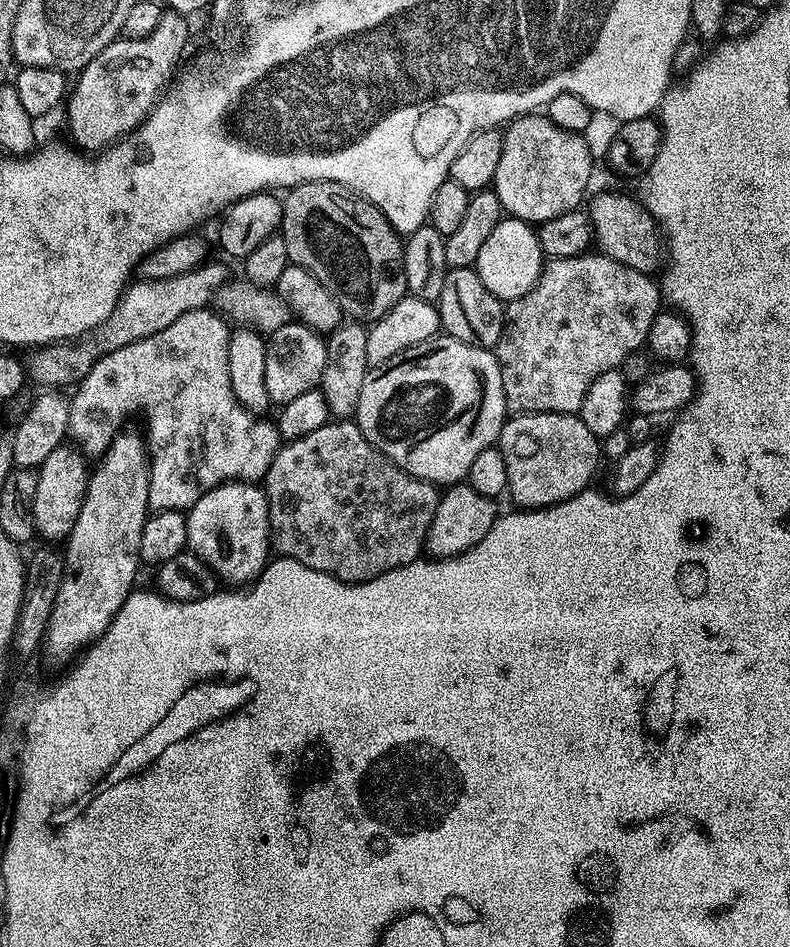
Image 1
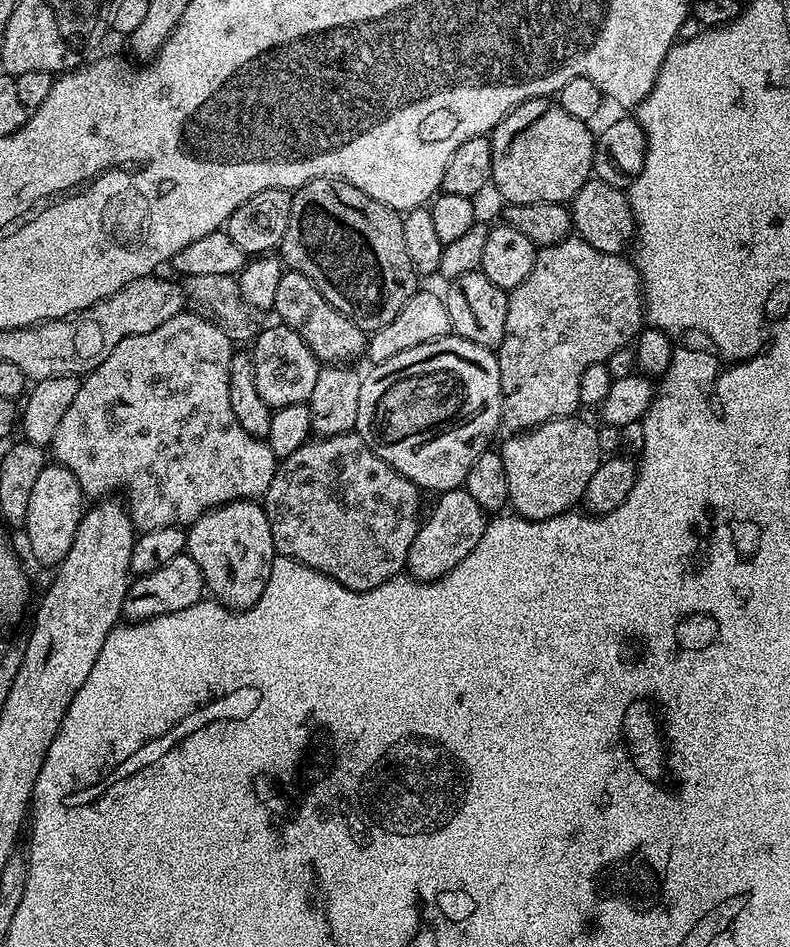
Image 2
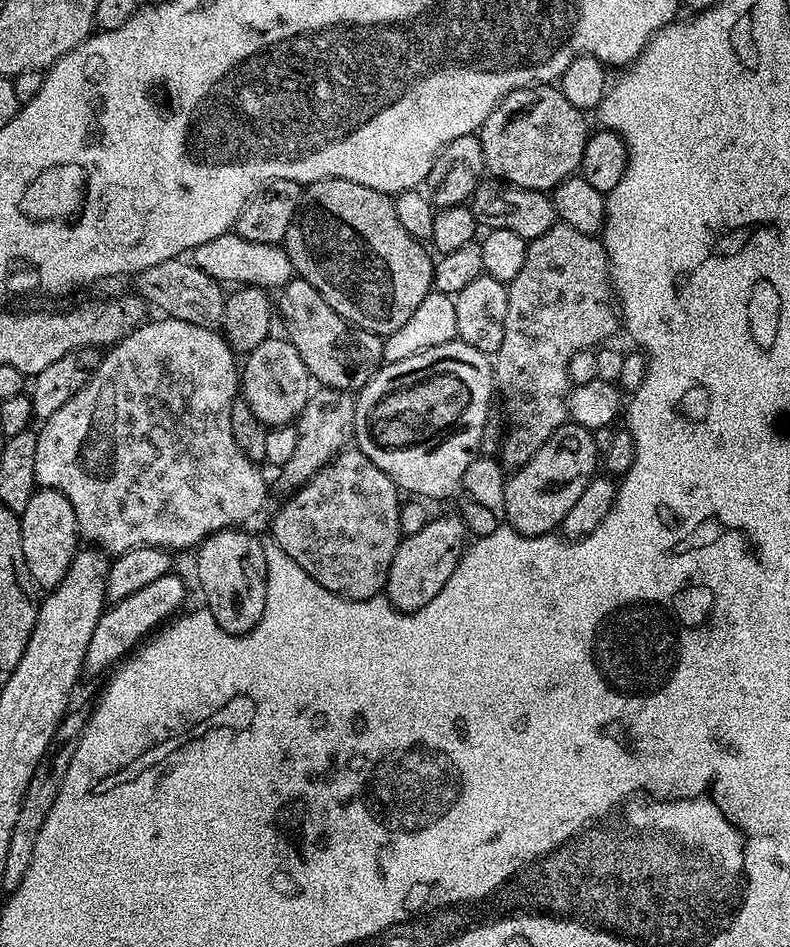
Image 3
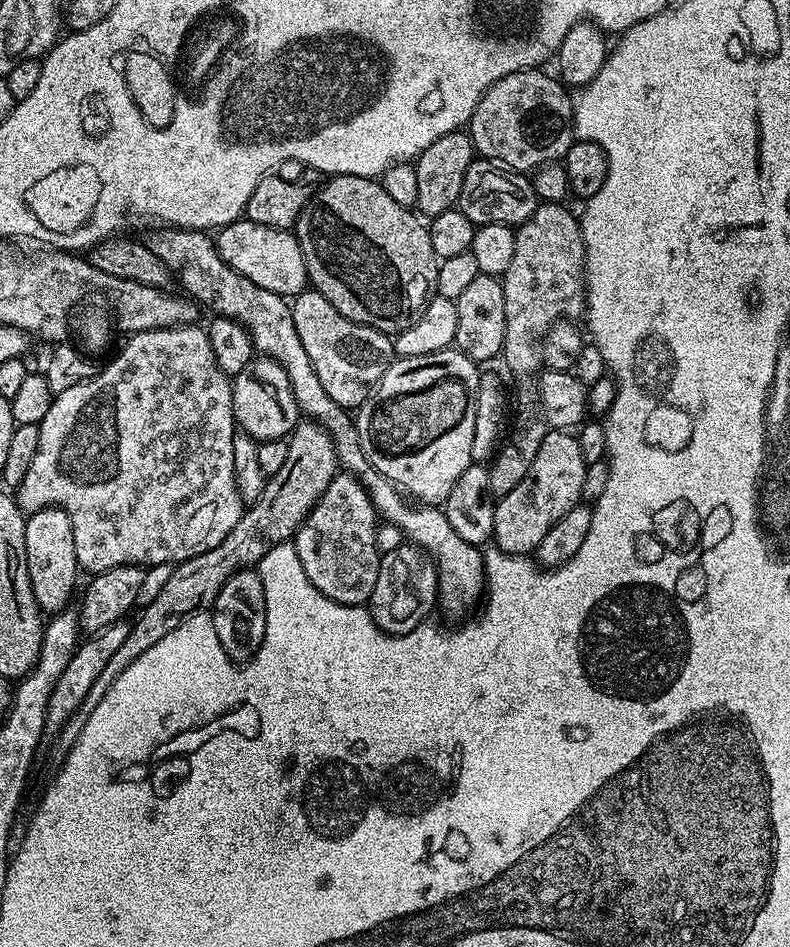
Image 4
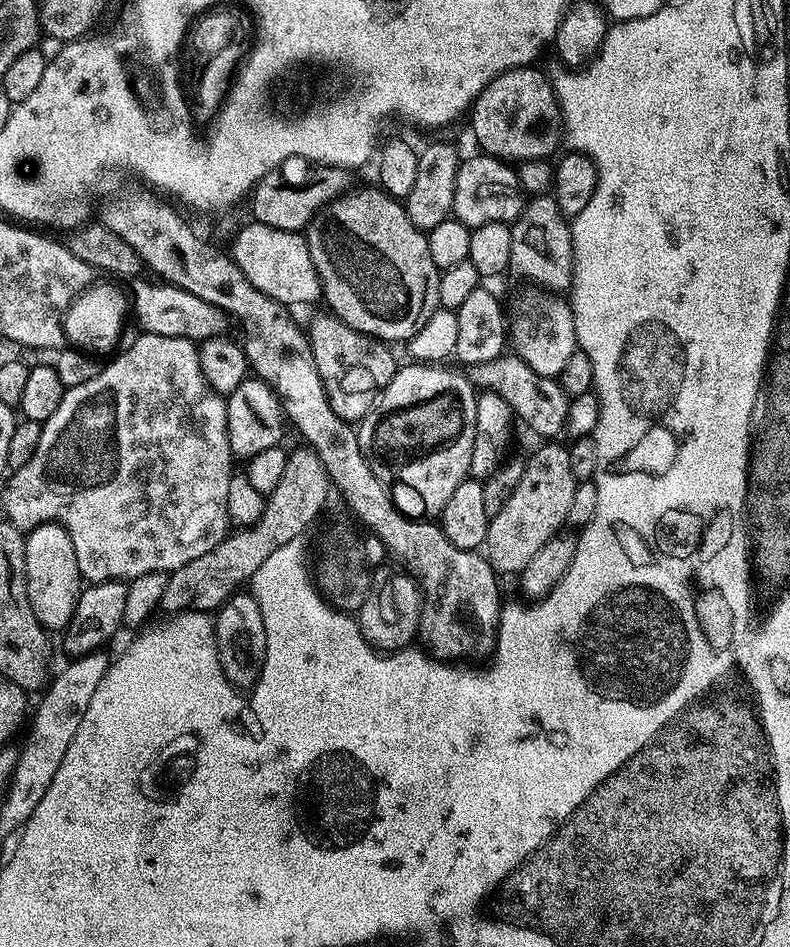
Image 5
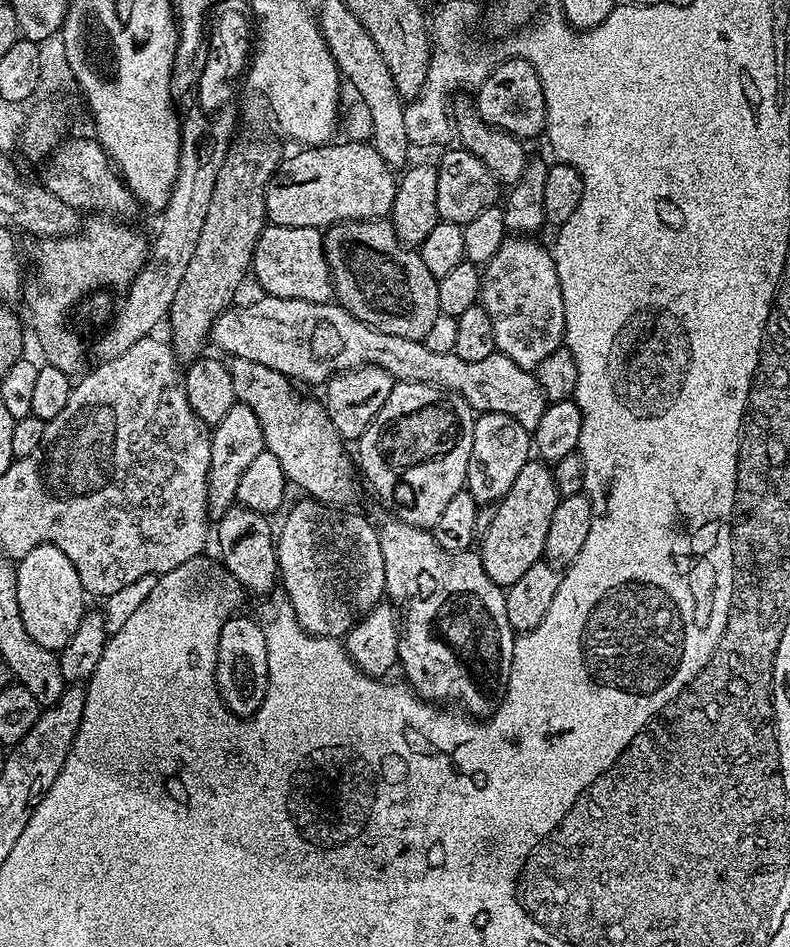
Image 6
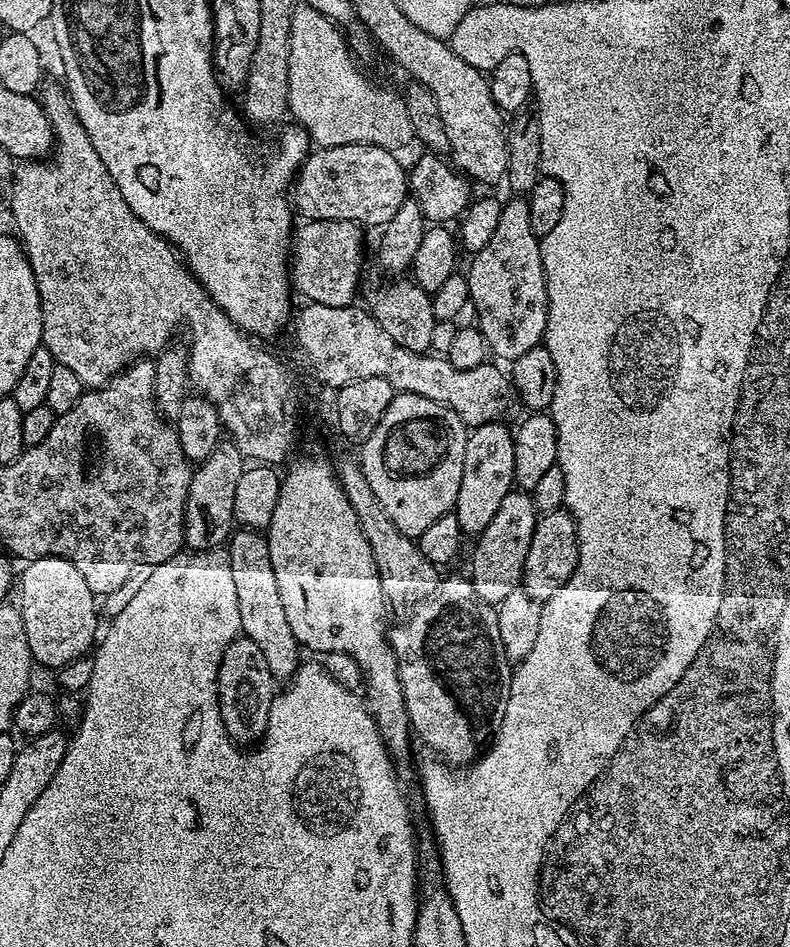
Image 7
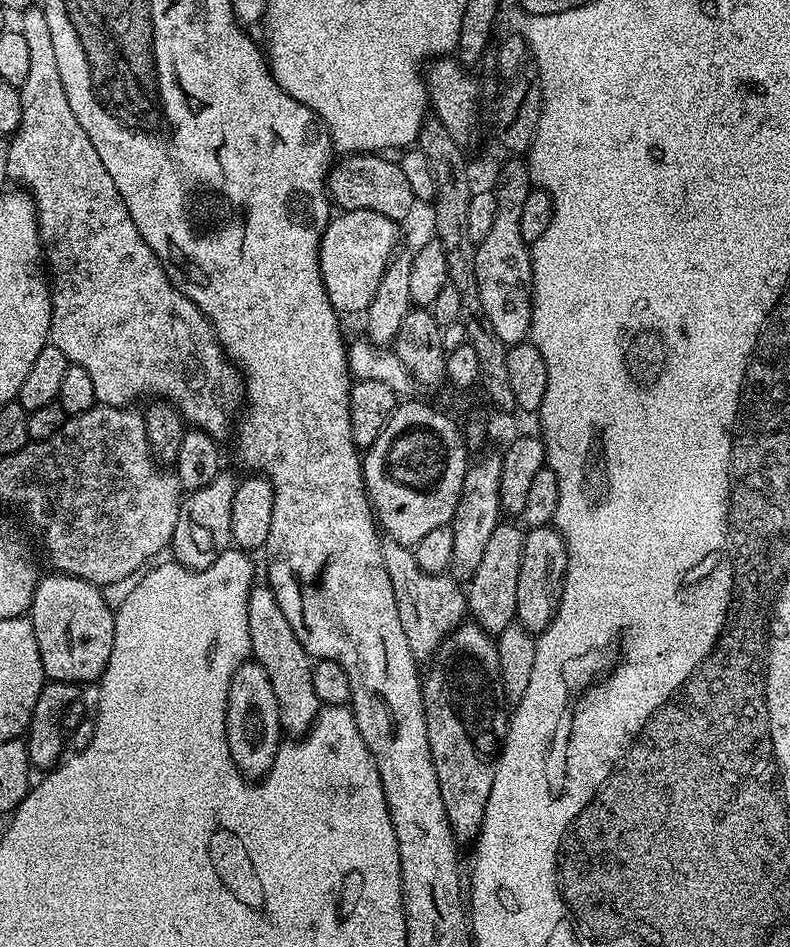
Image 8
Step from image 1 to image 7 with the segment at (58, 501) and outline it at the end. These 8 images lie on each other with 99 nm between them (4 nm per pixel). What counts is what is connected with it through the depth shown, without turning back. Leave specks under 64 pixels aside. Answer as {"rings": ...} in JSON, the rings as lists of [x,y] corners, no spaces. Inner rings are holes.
{"rings":[[[47,556],[46,558],[38,558],[37,560],[29,560],[23,565],[24,573],[19,573],[18,576],[18,592],[20,588],[20,601],[18,607],[22,614],[22,626],[26,630],[26,638],[30,646],[30,654],[33,661],[37,665],[45,664],[51,670],[59,670],[66,667],[70,662],[87,657],[93,651],[94,645],[98,640],[98,628],[96,632],[96,604],[98,604],[98,597],[90,590],[90,586],[86,586],[86,578],[82,578],[82,574],[78,574],[77,568],[70,566],[70,562],[66,562],[66,558],[61,556]]]}

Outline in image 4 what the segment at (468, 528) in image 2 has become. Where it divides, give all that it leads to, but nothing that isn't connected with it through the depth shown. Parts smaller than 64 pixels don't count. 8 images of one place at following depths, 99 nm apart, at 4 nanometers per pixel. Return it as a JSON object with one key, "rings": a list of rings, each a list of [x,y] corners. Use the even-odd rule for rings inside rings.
{"rings":[[[400,542],[397,548],[392,548],[380,557],[378,582],[374,582],[374,594],[370,601],[370,611],[374,622],[383,632],[392,636],[410,634],[410,630],[419,628],[429,619],[428,616],[438,604],[436,591],[436,565],[428,559],[427,552]]]}

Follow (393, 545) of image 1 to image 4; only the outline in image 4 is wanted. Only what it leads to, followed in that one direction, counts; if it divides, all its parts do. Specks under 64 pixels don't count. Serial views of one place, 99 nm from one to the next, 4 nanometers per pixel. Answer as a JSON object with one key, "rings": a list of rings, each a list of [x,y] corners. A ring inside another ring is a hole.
{"rings":[[[341,471],[326,486],[294,537],[298,562],[302,562],[306,578],[326,598],[357,606],[371,601],[382,555],[382,548],[376,545],[376,524],[376,507],[370,494],[360,485],[359,478]]]}

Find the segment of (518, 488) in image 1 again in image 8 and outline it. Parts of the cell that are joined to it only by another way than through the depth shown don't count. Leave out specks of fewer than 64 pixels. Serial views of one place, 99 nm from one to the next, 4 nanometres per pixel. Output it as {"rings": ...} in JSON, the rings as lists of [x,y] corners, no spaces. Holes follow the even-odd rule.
{"rings":[[[506,522],[498,524],[490,537],[490,542],[487,543],[486,550],[483,551],[482,562],[466,584],[471,619],[493,638],[499,636],[502,630],[509,628],[516,620],[518,574],[526,551],[526,532],[519,523],[517,524]]]}

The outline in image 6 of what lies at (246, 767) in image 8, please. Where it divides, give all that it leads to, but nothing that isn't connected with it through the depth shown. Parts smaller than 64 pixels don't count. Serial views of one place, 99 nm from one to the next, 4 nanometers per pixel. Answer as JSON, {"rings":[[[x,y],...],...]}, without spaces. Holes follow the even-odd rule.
{"rings":[[[245,614],[231,616],[218,640],[216,689],[232,715],[251,718],[268,693],[268,643],[266,631]]]}

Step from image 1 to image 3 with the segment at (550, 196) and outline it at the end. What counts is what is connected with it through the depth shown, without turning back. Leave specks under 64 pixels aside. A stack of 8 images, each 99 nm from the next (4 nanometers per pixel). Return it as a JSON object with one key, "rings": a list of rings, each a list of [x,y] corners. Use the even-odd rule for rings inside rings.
{"rings":[[[534,84],[531,88],[519,88],[506,94],[506,98],[500,100],[500,105],[492,111],[490,118],[486,118],[478,133],[482,142],[485,169],[503,183],[551,193],[553,188],[579,169],[582,150],[586,150],[590,135],[590,127],[584,121],[584,116],[585,113],[570,106],[566,94],[562,94],[559,87],[552,84]]]}

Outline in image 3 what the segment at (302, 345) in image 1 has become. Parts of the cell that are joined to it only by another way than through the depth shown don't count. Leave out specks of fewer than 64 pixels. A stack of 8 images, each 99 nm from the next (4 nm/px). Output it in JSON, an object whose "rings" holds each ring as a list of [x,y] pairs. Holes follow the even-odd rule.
{"rings":[[[269,335],[242,360],[242,398],[250,410],[254,410],[254,418],[258,418],[258,422],[262,422],[267,429],[292,424],[306,406],[310,395],[306,362],[302,362],[298,350],[294,350],[287,338],[277,336]]]}

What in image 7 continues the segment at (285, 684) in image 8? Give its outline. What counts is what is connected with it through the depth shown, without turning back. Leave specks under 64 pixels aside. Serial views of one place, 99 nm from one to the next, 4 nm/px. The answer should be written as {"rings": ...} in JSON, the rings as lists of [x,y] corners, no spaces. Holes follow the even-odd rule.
{"rings":[[[241,527],[233,531],[226,553],[230,570],[234,570],[234,586],[238,586],[238,618],[240,631],[262,649],[270,666],[272,679],[287,682],[302,663],[302,649],[290,630],[286,610],[282,610],[282,597],[278,595],[278,581],[274,578],[274,566],[270,566],[270,546],[263,531]]]}

